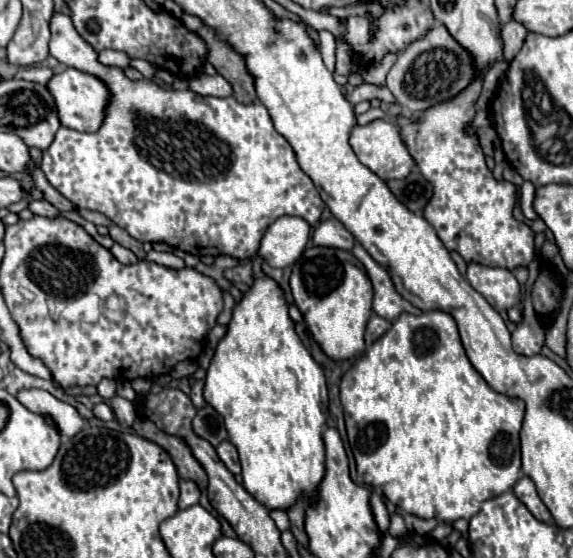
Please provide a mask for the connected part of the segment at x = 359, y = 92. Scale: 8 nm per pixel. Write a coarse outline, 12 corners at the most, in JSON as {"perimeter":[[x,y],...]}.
{"perimeter":[[362,83],[354,87],[348,101],[352,105],[364,99],[394,103],[386,85]]}

